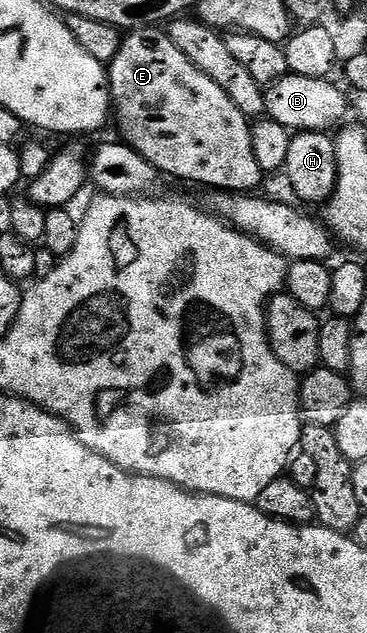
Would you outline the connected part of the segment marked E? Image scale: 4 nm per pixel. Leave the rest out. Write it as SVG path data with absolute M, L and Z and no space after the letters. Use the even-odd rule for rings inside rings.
M156 26L138 27L124 36L119 53L107 65L109 73L109 97L111 111L121 130L120 138L133 147L150 165L164 176L174 175L191 183L203 183L217 187L221 193L253 193L261 183L263 172L255 161L255 149L251 145L251 123L240 109L200 71L187 56L176 47L175 41Z

